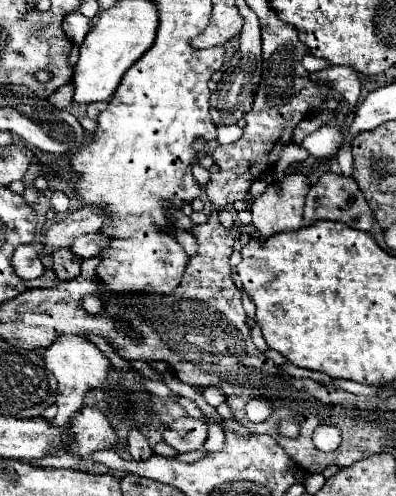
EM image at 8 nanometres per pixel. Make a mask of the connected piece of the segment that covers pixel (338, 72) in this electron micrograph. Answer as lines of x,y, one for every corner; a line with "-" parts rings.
332,65
324,71
318,73
310,73
312,79
318,79
326,85
330,85
334,91
342,93
342,97
346,99
350,112
345,116
342,126
347,128
354,118
354,107
358,105
358,97
360,97
360,75
352,69
352,67
338,67

